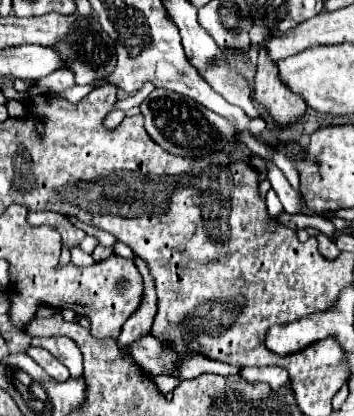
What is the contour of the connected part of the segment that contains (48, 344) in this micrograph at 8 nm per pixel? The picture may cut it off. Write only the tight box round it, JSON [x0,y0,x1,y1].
[32,336,84,378]

